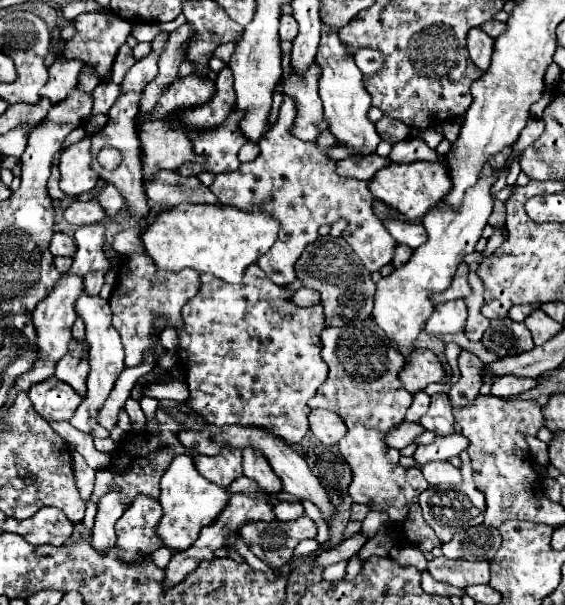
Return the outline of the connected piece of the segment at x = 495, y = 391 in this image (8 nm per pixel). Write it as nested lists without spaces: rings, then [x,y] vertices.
[[[501,376],[495,378],[491,384],[491,396],[497,398],[515,398],[525,390],[531,390],[535,386],[533,378],[517,378],[517,376]]]

